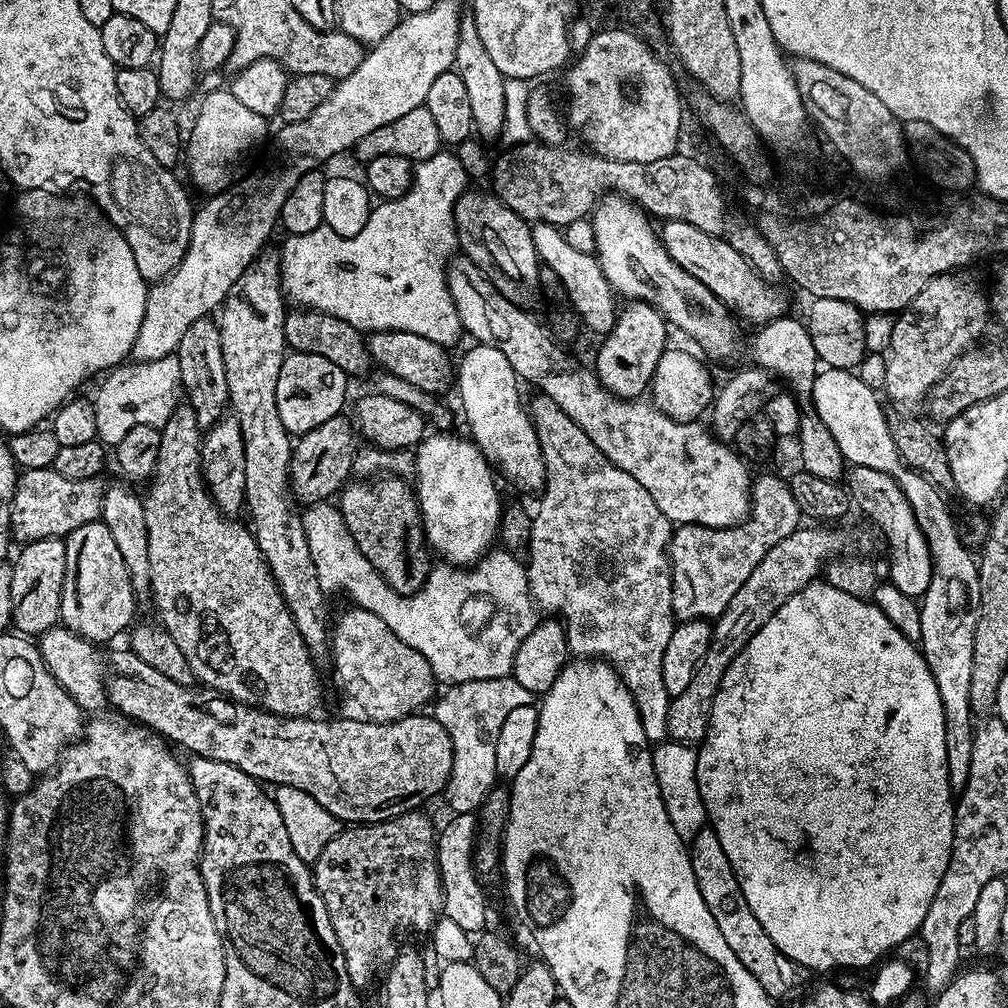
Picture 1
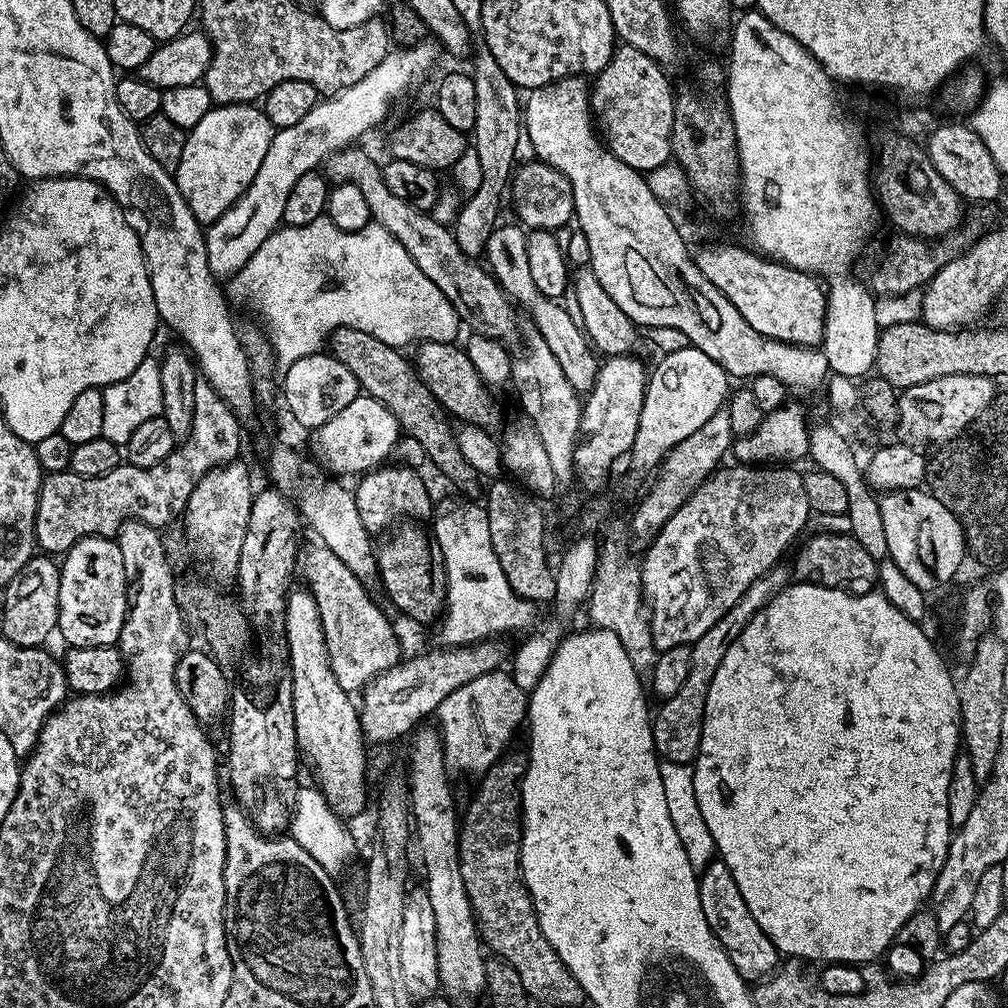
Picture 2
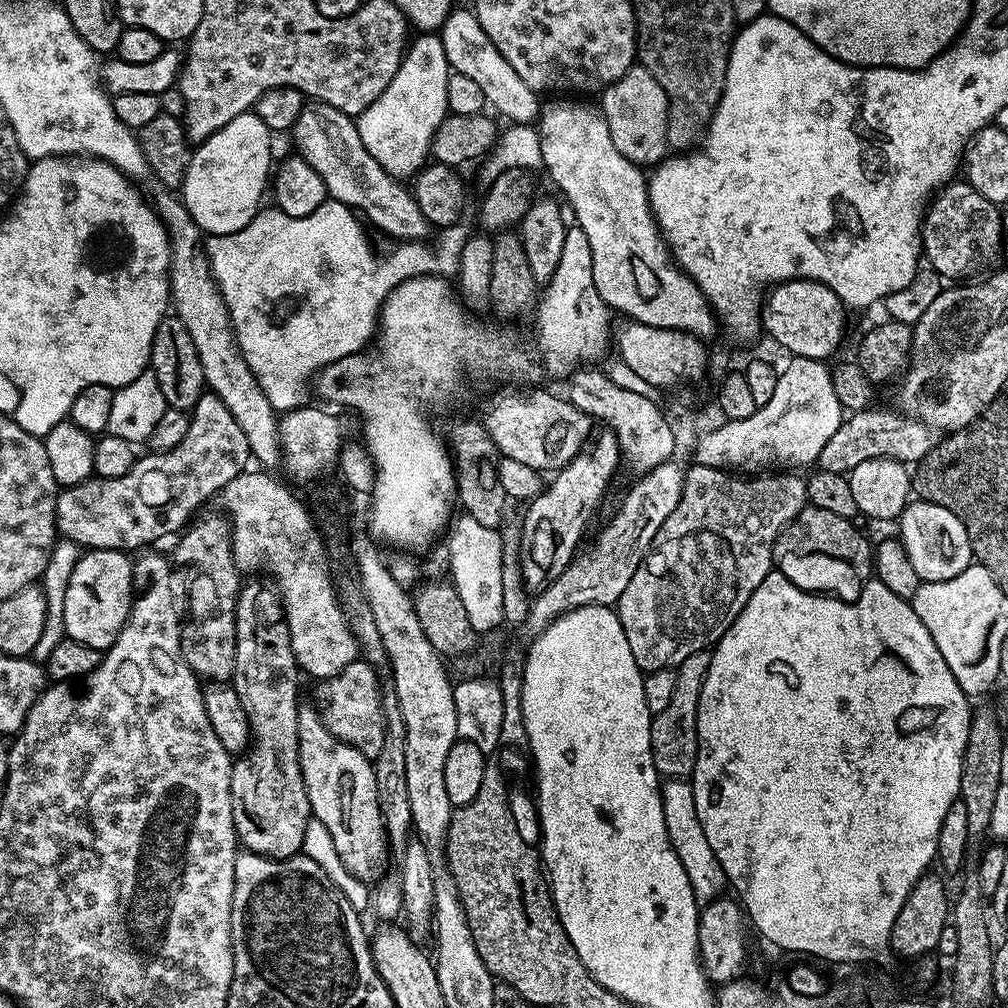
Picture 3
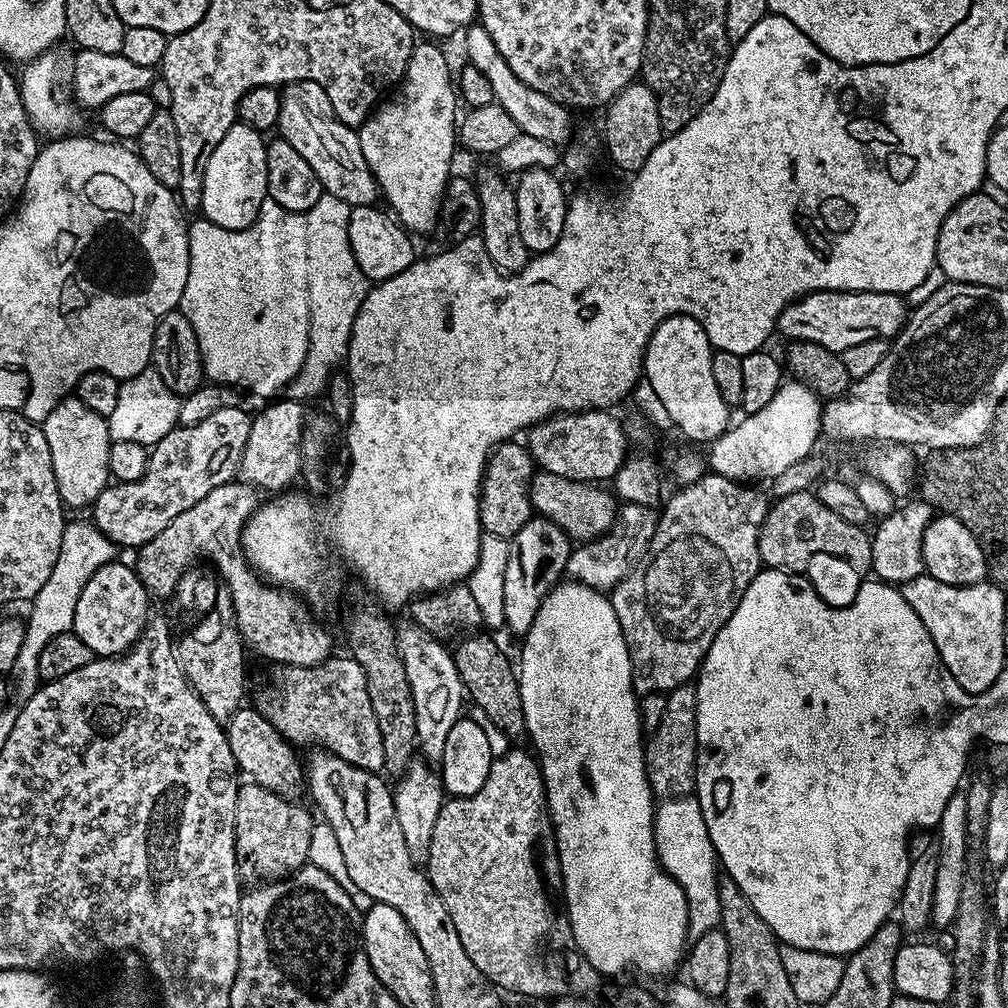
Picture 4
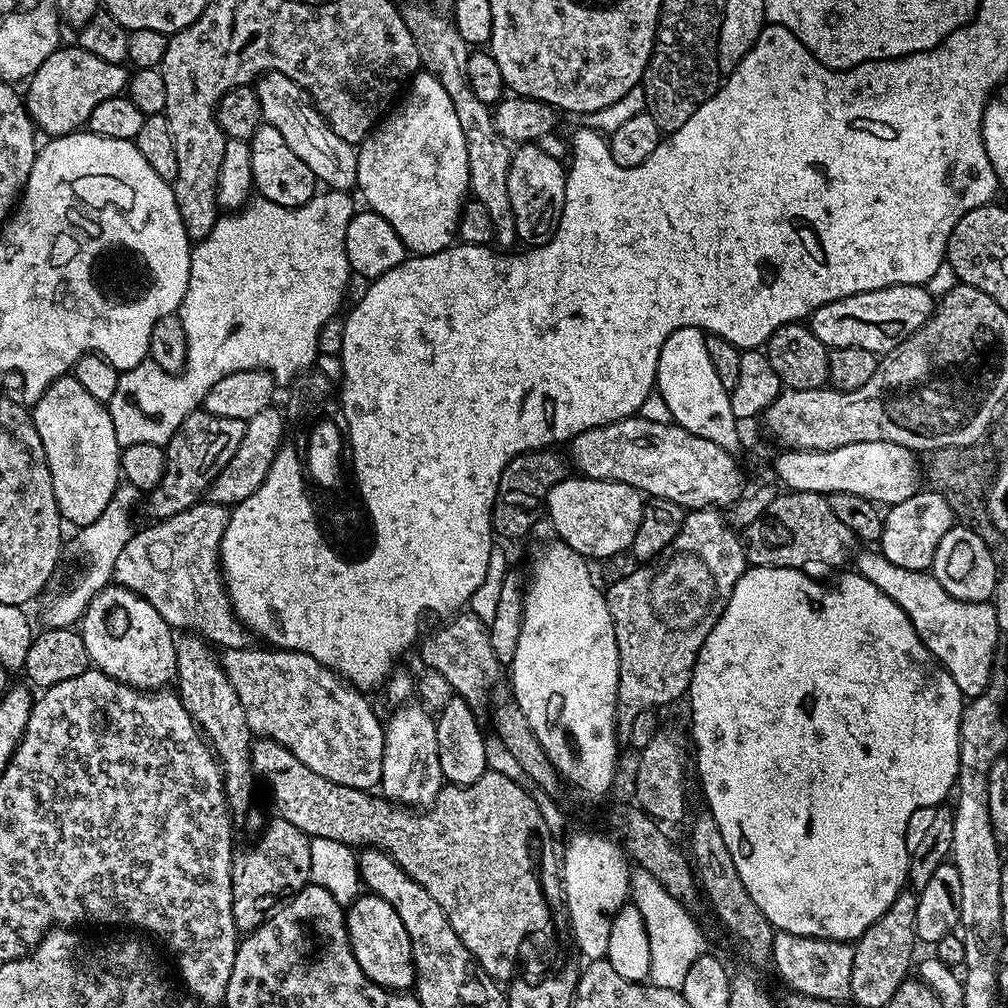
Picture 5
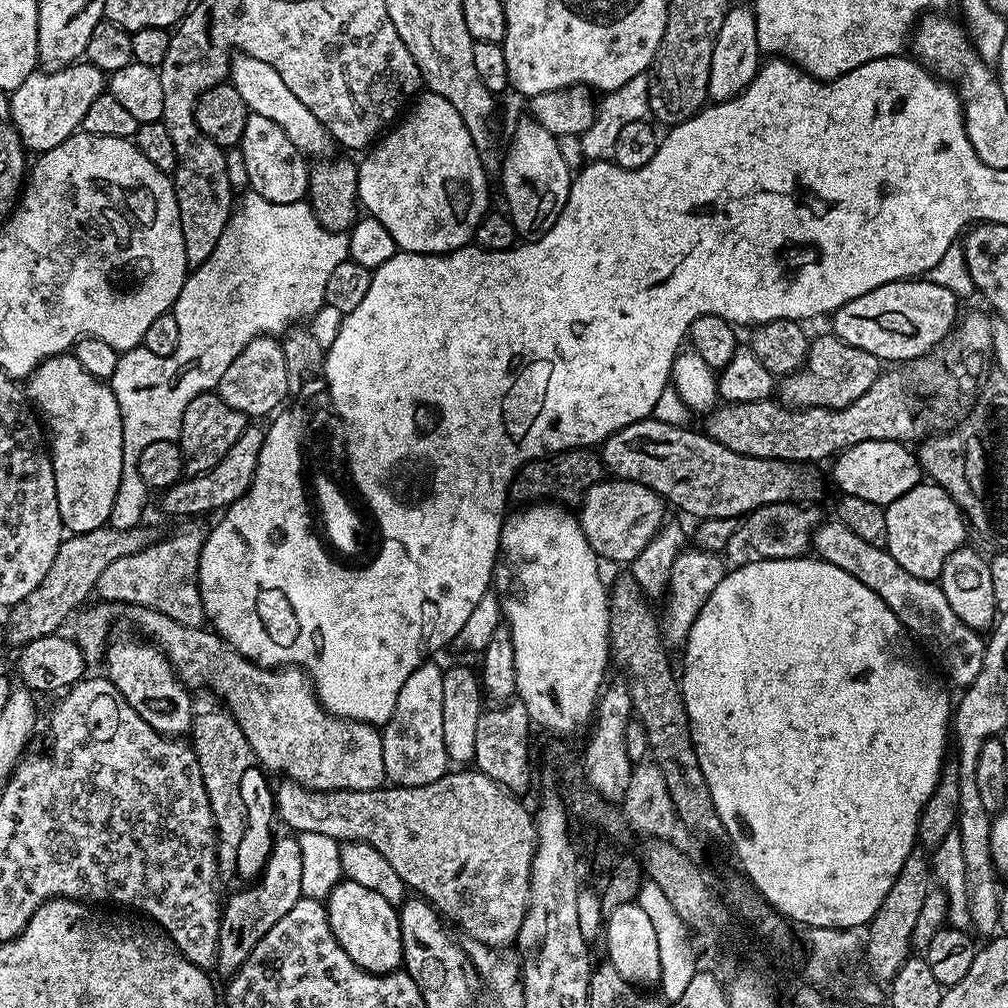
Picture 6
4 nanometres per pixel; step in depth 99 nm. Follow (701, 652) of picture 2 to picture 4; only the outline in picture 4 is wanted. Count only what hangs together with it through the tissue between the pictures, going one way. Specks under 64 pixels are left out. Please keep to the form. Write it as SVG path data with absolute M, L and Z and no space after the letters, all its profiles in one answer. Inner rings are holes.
M695 683L678 686L666 695L666 710L658 730L647 737L644 744L644 765L653 797L669 800L693 795L696 787L696 719L698 698Z

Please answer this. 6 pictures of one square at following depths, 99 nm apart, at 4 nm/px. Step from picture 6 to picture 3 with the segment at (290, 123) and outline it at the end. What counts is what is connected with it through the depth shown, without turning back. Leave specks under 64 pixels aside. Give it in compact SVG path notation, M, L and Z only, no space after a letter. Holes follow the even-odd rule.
M309 103L298 114L298 122L290 130L290 136L296 139L295 148L310 166L322 178L329 197L342 202L355 210L369 225L373 224L380 232L393 236L396 242L420 242L430 232L428 219L418 210L411 191L404 188L397 177L386 174L374 157L362 146L353 117L334 110L328 104Z

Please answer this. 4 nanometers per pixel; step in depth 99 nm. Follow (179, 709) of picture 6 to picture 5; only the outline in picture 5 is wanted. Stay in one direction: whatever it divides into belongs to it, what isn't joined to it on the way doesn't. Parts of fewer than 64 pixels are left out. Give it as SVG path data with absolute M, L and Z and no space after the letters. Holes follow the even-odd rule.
M119 586L102 589L88 603L78 631L86 642L91 667L110 678L141 690L164 690L175 681L177 637L174 629L137 592Z

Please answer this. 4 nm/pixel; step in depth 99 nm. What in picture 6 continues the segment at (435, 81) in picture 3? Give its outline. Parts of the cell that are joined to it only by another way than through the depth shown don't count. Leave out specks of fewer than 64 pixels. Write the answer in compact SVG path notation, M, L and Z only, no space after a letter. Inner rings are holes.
M425 91L415 97L411 108L403 117L404 125L401 128L393 127L367 153L369 156L359 161L356 169L358 200L363 211L390 232L401 253L454 254L459 248L469 247L473 243L476 227L482 222L485 212L489 211L490 176L482 166L478 150L470 138L470 130L466 130L462 122L462 114L458 114L458 110L454 110L446 98Z

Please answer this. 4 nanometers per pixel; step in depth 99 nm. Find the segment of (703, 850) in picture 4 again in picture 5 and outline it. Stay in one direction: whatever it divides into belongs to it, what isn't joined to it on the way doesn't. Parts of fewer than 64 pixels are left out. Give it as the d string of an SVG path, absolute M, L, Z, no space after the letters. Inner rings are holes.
M636 870L630 876L630 900L641 912L650 942L650 970L647 979L654 986L683 989L690 966L705 955L704 932L687 912L685 905L675 900L649 872Z

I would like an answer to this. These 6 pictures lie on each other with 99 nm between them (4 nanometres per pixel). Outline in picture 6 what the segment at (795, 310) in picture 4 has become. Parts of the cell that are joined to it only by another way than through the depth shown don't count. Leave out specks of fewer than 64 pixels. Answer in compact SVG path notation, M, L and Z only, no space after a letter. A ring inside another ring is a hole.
M913 278L910 280L895 280L886 286L878 286L872 288L870 294L862 294L855 296L850 302L846 302L846 306L842 306L837 312L831 313L830 320L832 320L832 328L830 328L831 335L836 336L842 342L846 342L850 346L858 346L858 350L866 350L870 354L874 354L881 360L881 362L903 362L906 360L917 360L919 356L924 356L927 352L931 352L943 345L944 341L948 339L950 333L955 329L958 323L958 315L956 316L956 305L958 305L957 297L944 286L935 285L934 282L927 278Z

